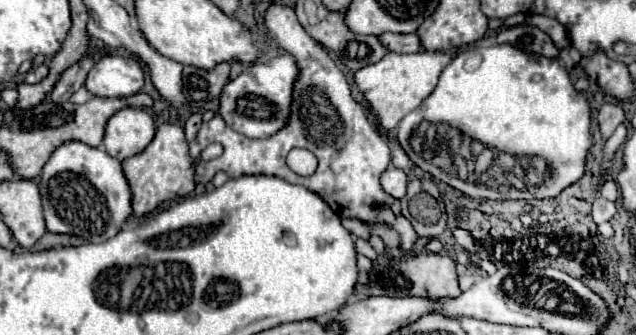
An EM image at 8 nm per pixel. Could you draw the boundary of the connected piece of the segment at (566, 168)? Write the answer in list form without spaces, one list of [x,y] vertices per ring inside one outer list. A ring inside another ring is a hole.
[[[487,36],[454,55],[442,71],[436,89],[398,123],[398,141],[420,169],[470,197],[514,200],[554,197],[584,173],[584,157],[590,147],[590,105],[586,95],[574,89],[568,71],[556,59],[532,57],[508,44],[498,45],[495,36]],[[418,119],[446,119],[448,125],[461,133],[466,131],[468,135],[470,131],[472,139],[482,139],[482,143],[490,143],[498,151],[510,151],[510,155],[538,155],[550,163],[550,181],[536,187],[534,192],[528,188],[500,191],[448,175],[412,151],[408,139],[414,127],[418,127]]]

